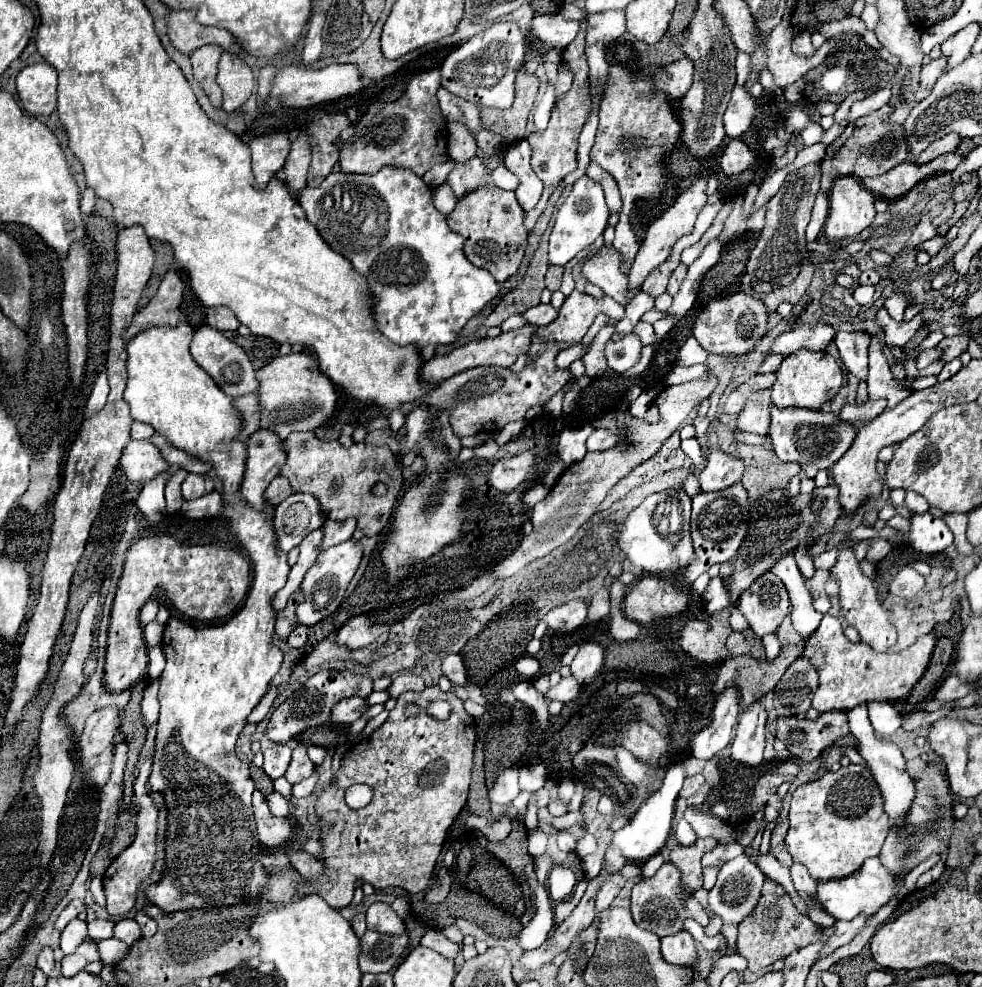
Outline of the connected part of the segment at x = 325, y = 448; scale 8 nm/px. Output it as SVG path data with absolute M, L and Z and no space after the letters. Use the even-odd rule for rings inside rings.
M312 431L292 433L286 441L286 465L282 467L282 475L290 479L290 485L296 493L312 493L318 497L320 507L326 511L330 519L348 519L356 517L358 527L366 531L366 535L378 535L390 519L394 509L398 491L404 483L402 467L398 465L398 457L386 445L364 445L354 443L352 447L342 447L338 441L322 441ZM380 481L388 485L388 493L384 497L376 497L372 493L372 485Z

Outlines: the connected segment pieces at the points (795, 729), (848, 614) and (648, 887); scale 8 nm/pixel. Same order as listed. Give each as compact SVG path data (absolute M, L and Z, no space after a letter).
M842 711L822 713L814 721L776 717L776 739L784 741L788 749L804 763L814 761L828 745L834 745L848 733L846 713Z
M852 547L840 549L838 561L836 561L836 565L834 565L834 569L830 573L840 581L838 599L840 599L842 613L848 619L848 623L858 629L858 633L860 633L860 637L862 637L864 643L868 643L876 651L888 651L896 643L896 631L894 631L894 625L890 623L890 613L880 603L872 579L868 579L866 575L862 575L862 571L858 567L858 559L852 553Z
M666 861L658 869L658 873L654 875L654 883L656 885L652 885L652 877L644 877L632 889L632 903L630 903L630 907L632 907L634 923L638 927L654 931L658 937L666 937L666 935L674 935L674 933L682 931L682 925L684 925L686 917L696 919L702 927L708 925L706 909L694 897L682 899L683 889L680 883L680 873L676 871L676 867L672 867L672 863Z

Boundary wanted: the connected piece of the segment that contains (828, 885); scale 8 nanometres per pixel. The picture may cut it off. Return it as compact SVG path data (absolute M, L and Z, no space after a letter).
M870 857L866 863L846 879L830 879L830 881L818 881L818 893L816 901L822 903L822 907L836 919L854 919L856 915L872 917L878 909L888 905L892 899L902 899L906 895L904 889L904 877L898 873L886 869L880 863L880 857Z

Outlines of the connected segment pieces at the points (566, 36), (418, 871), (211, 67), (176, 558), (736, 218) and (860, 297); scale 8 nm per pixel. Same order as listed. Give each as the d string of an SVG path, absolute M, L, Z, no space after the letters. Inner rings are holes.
M558 13L556 15L536 15L532 19L534 35L540 41L544 41L544 43L548 43L550 47L556 47L556 49L566 47L568 41L578 35L578 29L580 29L578 21L564 19Z
M432 685L426 687L422 693L406 691L398 697L396 707L390 711L388 721L376 729L372 735L350 747L344 757L342 765L336 773L336 779L332 785L324 787L316 801L316 815L318 815L318 827L320 827L320 845L322 845L322 857L324 873L318 879L298 879L294 877L294 871L286 869L274 869L270 873L270 887L266 887L266 899L270 903L290 903L294 895L320 895L328 897L328 905L334 909L348 907L354 896L354 889L360 883L370 883L376 889L388 889L388 887L404 887L410 893L420 893L428 887L432 887L436 861L442 853L442 845L446 839L448 827L454 823L462 807L466 805L468 797L468 785L472 775L472 753L476 743L476 729L474 719L464 711L464 703L452 693L440 691L440 687ZM444 699L452 705L452 713L446 721L436 721L430 715L426 715L426 707L430 701ZM414 703L418 707L418 713L414 717L404 715L406 705ZM354 783L366 783L374 797L372 801L362 809L350 809L344 803L344 791Z
M204 45L190 55L194 77L202 85L204 93L208 95L208 99L214 107L220 107L220 103L222 103L222 91L216 83L220 55L222 55L222 49L214 47L214 45Z
M170 535L140 537L126 553L124 573L118 581L110 629L108 629L108 653L104 665L104 687L108 691L126 691L140 677L146 675L148 647L144 641L144 629L140 625L140 607L154 595L156 589L166 593L168 605L188 619L220 621L234 615L248 593L250 585L250 561L234 551L216 545L182 547Z
M744 195L734 197L732 203L734 203L734 209L732 209L730 217L724 221L724 229L722 229L722 233L718 235L718 241L720 241L720 243L728 243L728 241L732 241L736 235L740 235L740 233L746 231L746 217L742 215Z
M858 285L856 291L854 291L854 299L860 303L860 305L866 305L874 295L874 285Z

